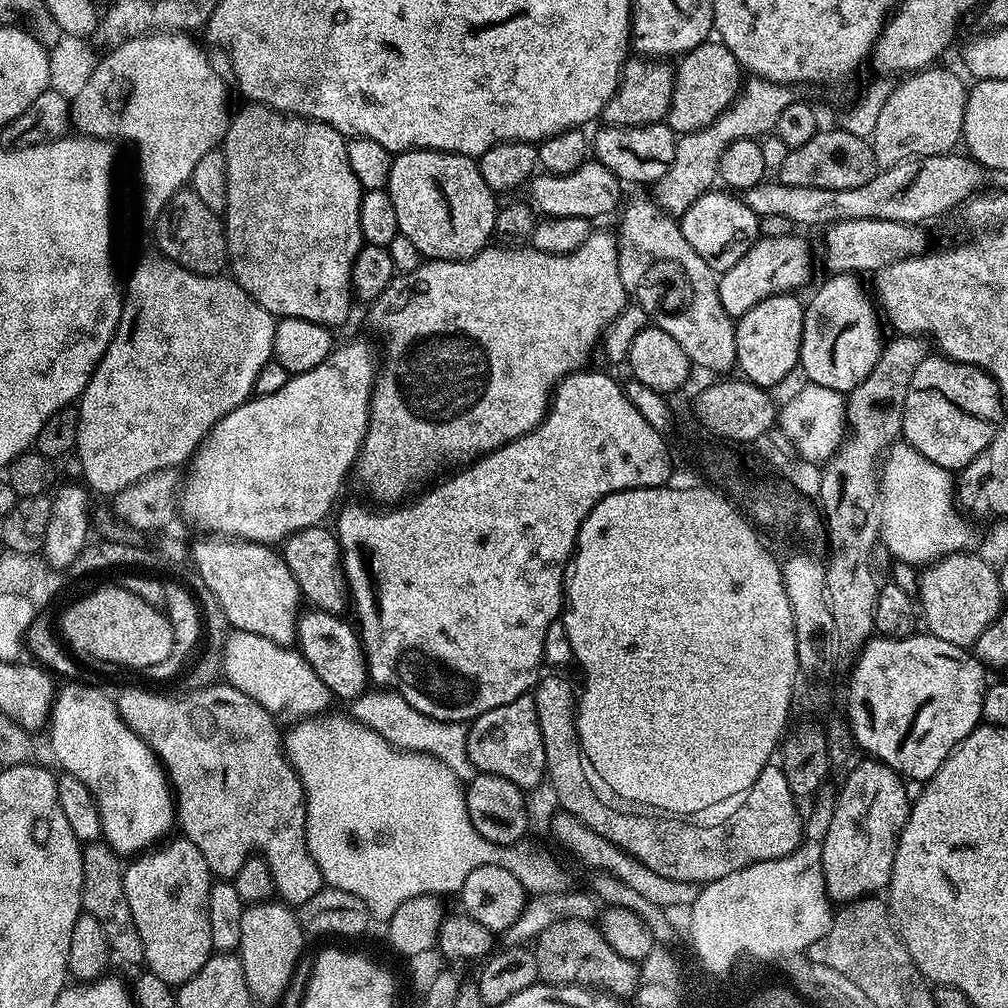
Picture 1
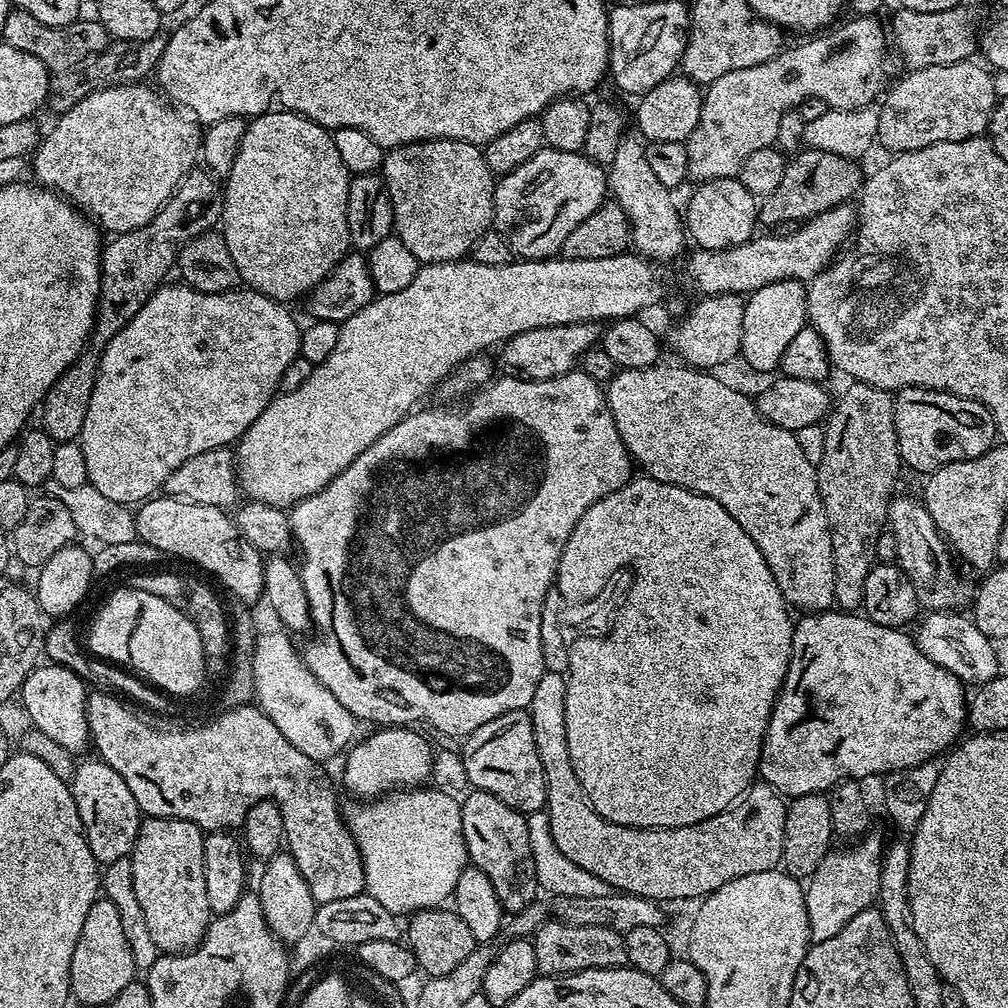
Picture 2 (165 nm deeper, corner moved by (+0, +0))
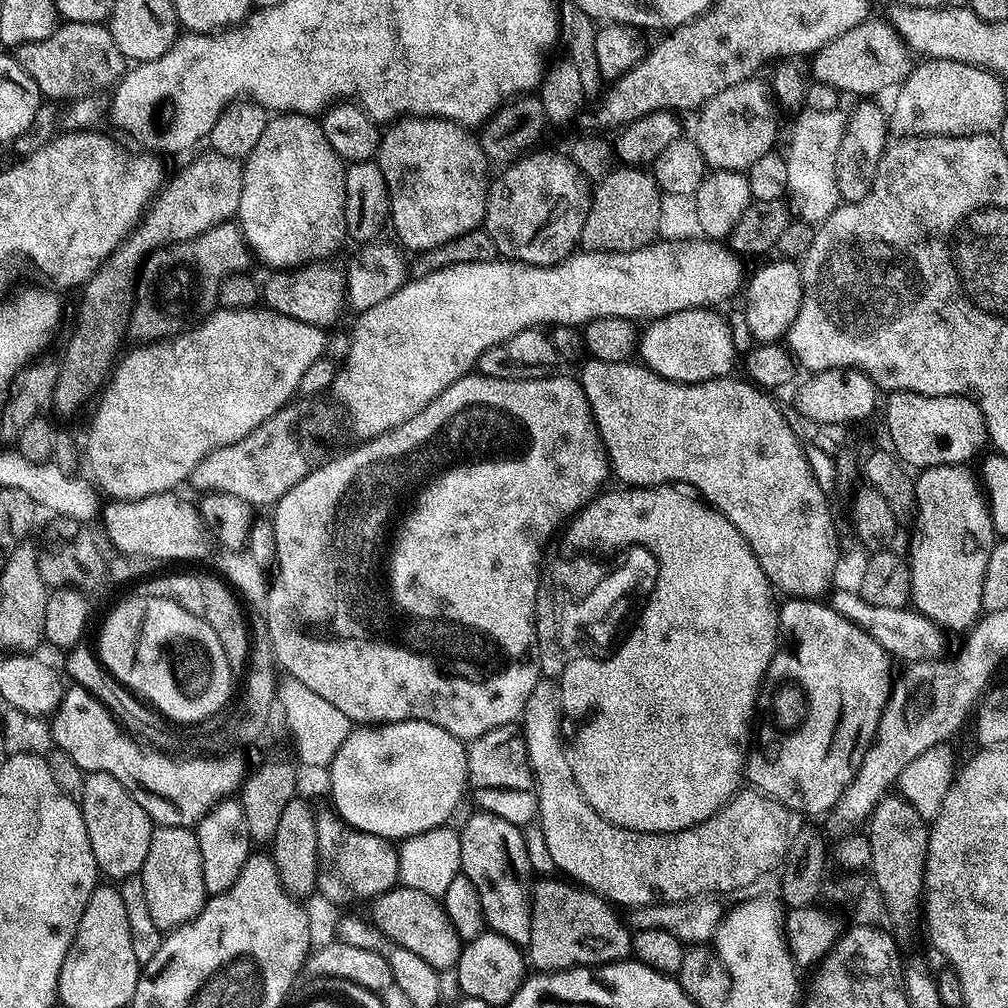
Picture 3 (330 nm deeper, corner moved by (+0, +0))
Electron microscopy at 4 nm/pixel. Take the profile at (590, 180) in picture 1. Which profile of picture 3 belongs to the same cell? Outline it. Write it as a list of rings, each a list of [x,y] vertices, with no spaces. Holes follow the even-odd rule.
[[[533,151],[531,154],[523,155],[520,159],[515,162],[509,163],[508,168],[500,177],[491,181],[488,190],[488,205],[484,211],[484,222],[482,225],[483,231],[490,234],[490,238],[494,242],[497,253],[503,259],[510,260],[518,264],[533,264],[534,266],[542,266],[543,268],[549,268],[552,264],[560,264],[571,256],[573,252],[577,251],[580,243],[580,235],[582,234],[582,226],[586,222],[586,214],[590,210],[592,205],[592,194],[590,191],[590,182],[586,179],[582,173],[578,170],[578,166],[569,158],[567,155],[559,156],[556,152],[536,152]]]

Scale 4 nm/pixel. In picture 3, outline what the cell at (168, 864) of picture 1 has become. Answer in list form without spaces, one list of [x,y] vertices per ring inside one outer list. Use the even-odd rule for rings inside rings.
[[[153,827],[150,854],[146,854],[146,862],[138,875],[146,886],[146,906],[150,906],[150,918],[154,918],[157,928],[179,928],[204,909],[206,893],[202,882],[202,854],[192,828]]]

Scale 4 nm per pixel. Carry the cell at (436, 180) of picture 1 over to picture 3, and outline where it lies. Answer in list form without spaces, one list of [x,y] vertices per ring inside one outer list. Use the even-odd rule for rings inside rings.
[[[407,115],[383,129],[378,163],[388,187],[390,228],[396,231],[397,238],[412,254],[441,248],[443,244],[449,244],[467,232],[477,231],[483,225],[484,211],[488,205],[490,164],[480,148],[479,139],[468,132],[471,131],[465,125],[438,116]]]

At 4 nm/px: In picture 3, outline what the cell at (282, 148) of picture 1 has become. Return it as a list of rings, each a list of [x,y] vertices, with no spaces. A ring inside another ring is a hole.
[[[276,114],[271,117],[258,138],[258,146],[243,161],[244,185],[242,202],[238,202],[238,225],[251,251],[262,256],[269,269],[298,268],[301,264],[324,262],[332,256],[344,240],[349,239],[346,226],[346,167],[345,161],[326,142],[320,120],[308,114]]]

